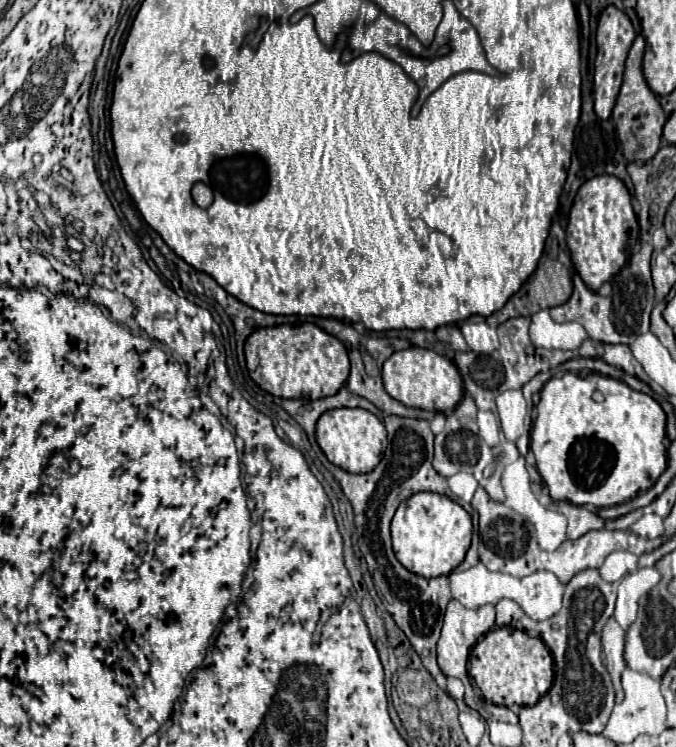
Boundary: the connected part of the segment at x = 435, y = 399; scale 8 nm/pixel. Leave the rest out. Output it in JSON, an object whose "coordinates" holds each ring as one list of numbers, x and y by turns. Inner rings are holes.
{"coordinates":[[411,346,403,351,395,351,383,365,383,383,387,393,407,407,419,407,425,411,439,411,449,415,459,399,463,397,463,381,453,365,453,361,435,351]]}

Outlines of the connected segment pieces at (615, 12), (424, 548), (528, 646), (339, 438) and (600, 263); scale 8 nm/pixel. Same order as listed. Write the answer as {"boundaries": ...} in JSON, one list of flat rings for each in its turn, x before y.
{"boundaries":[[[609,5,601,17,599,17,599,25,597,25,597,59,595,59,595,113,601,119,607,119,611,115,611,109,615,105,615,99,619,95,621,89,621,81,623,81,623,65,629,53,629,47,635,39,635,29,629,21,629,17,619,11,615,5]],[[429,491,405,499,391,521,391,539,397,561,421,577,449,575,463,561,471,545,471,531,471,515,459,503]],[[495,627,487,631,469,655,469,677,481,695,495,705,535,705,553,683,553,657,539,637,513,627]],[[341,407,341,409,331,409,325,411,319,421,317,421,317,443,323,449,323,453,327,455,327,459,349,471,349,473,369,473,373,471,373,467,379,463,385,447,387,447,387,431,383,427,383,423,369,411,365,409,349,409,349,407]],[[597,175,595,179,585,181,569,211,567,247,571,251,573,265,587,287,597,291,605,281,609,281,627,263,627,243,633,247,637,241,639,223,625,183,615,175]]]}

